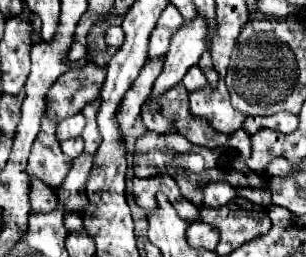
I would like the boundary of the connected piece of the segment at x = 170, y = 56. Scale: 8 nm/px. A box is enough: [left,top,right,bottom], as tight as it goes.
[151,16,207,98]

